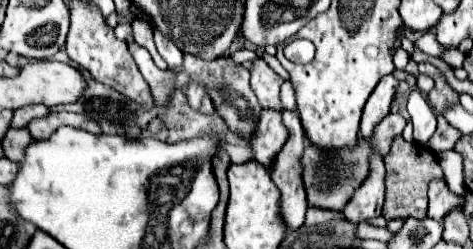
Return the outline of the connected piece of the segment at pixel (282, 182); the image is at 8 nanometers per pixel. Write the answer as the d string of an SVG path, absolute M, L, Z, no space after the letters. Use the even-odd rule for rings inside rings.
M285 110L283 112L283 122L289 128L289 138L287 138L281 154L277 154L277 158L273 158L271 178L277 184L277 188L281 190L281 214L283 214L283 220L287 224L287 230L297 230L299 226L303 226L305 210L307 210L305 186L301 182L301 150L305 146L305 134L303 134L303 126L301 126L301 120L299 120L297 112Z

